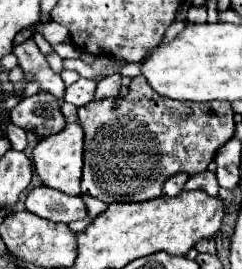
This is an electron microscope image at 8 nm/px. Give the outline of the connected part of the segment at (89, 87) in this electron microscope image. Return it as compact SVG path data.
M81 77L77 83L67 87L65 101L73 103L77 107L83 107L83 105L87 105L93 99L93 95L95 95L95 81Z

